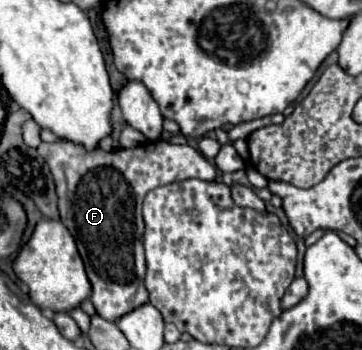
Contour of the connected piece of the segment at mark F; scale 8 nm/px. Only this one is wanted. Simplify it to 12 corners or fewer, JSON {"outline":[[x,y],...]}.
{"outline":[[165,139],[113,153],[41,143],[91,303],[149,299],[143,197],[217,171]]}

